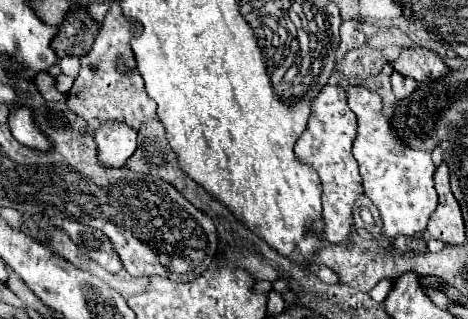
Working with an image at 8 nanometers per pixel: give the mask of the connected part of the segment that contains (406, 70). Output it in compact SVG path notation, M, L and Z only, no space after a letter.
M406 48L400 52L398 60L392 60L390 64L396 72L406 74L406 78L414 78L416 82L438 80L450 72L444 60L426 48Z

